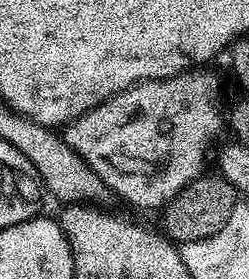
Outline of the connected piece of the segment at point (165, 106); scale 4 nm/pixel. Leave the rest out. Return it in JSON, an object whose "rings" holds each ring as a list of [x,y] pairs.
{"rings":[[[183,72],[175,78],[161,78],[155,82],[140,82],[124,92],[101,102],[79,118],[67,122],[61,131],[68,148],[79,154],[96,172],[101,185],[115,190],[126,202],[142,210],[165,207],[188,183],[203,177],[206,149],[218,130],[218,102],[214,99],[214,82],[206,74]]]}

